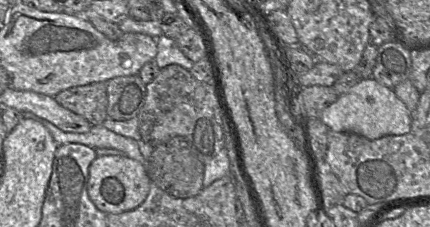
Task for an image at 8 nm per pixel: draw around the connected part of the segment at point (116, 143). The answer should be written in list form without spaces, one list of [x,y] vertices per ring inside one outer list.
[[[46,120],[40,122],[49,130],[58,145],[79,143],[96,150],[98,156],[127,156],[139,161],[147,172],[147,160],[141,154],[138,141],[119,135],[103,125],[92,126],[86,133],[72,133],[60,130]]]

